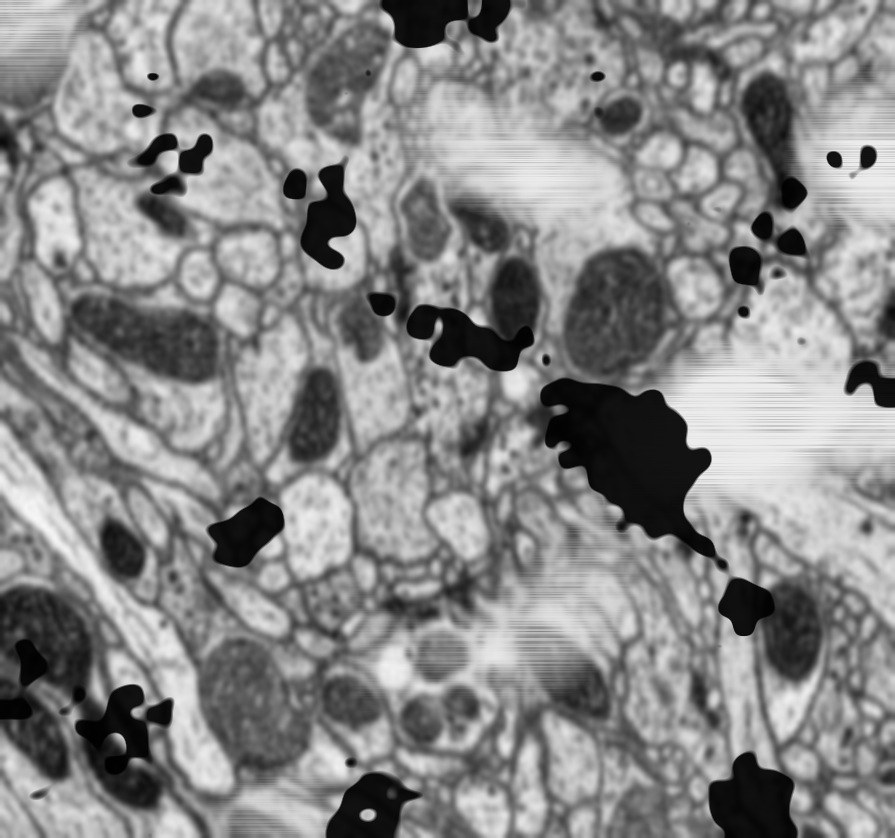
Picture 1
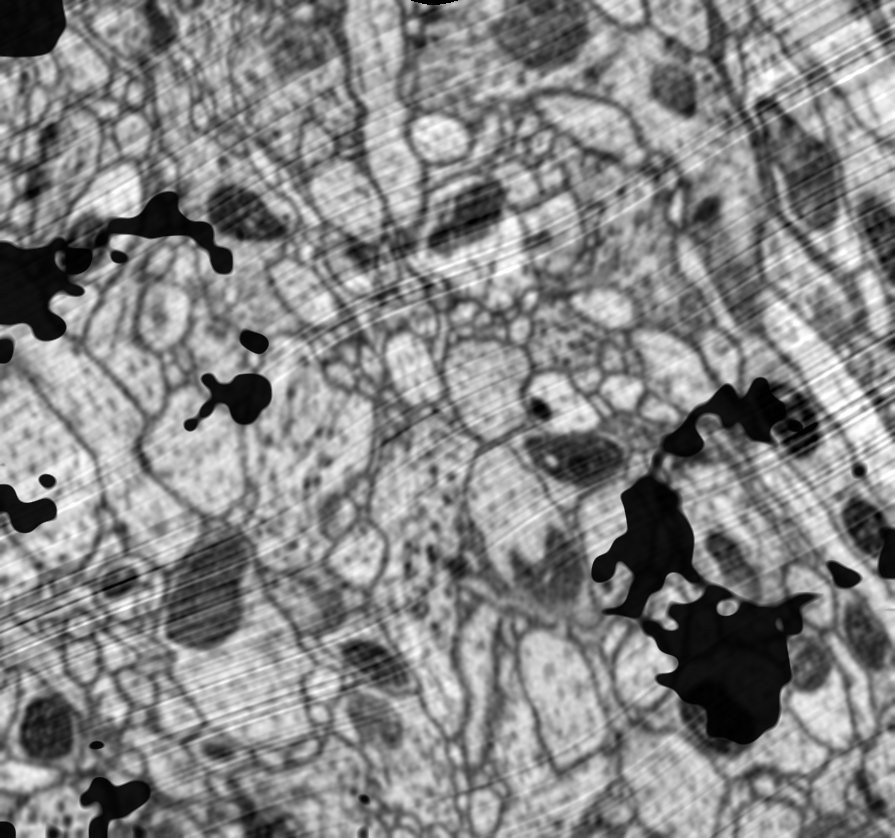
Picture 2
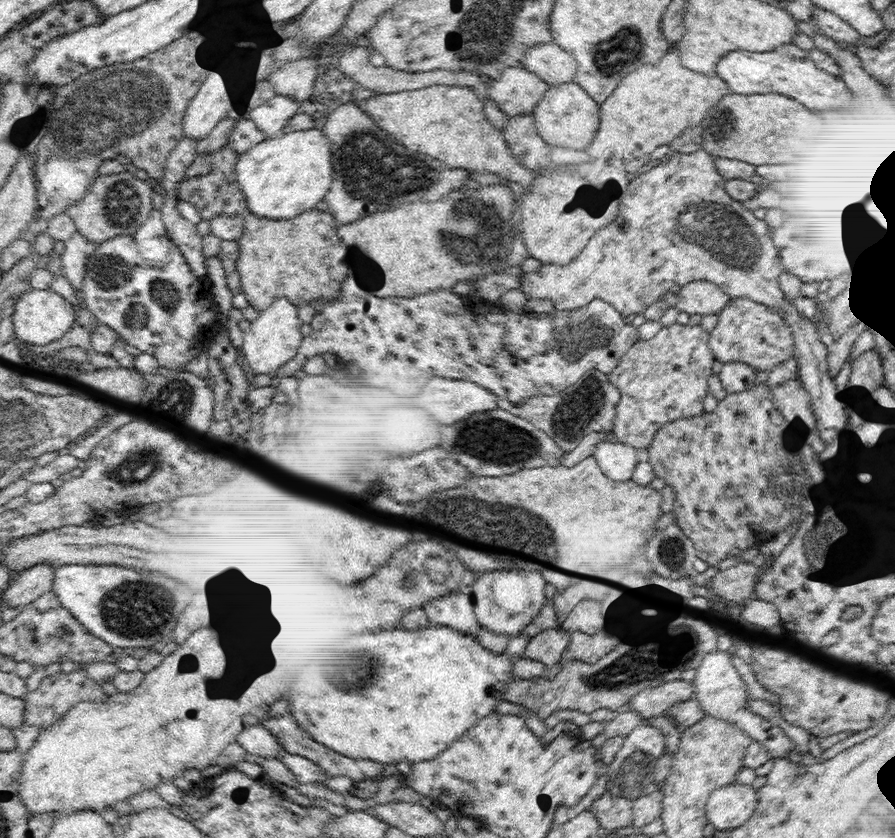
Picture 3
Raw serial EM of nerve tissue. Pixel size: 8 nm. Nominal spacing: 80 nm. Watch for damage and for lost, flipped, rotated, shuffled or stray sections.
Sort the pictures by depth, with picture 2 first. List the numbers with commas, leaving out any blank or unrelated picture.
2, 3, 1

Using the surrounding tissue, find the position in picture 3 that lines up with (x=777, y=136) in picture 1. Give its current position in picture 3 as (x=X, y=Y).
(x=640, y=662)

